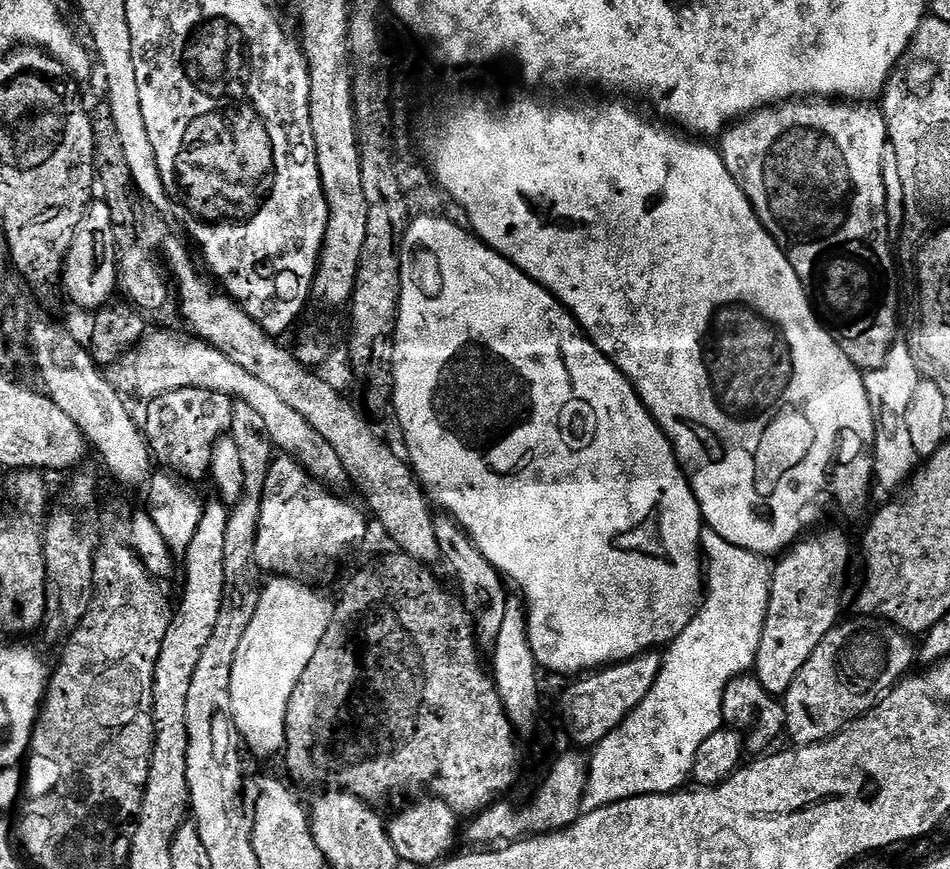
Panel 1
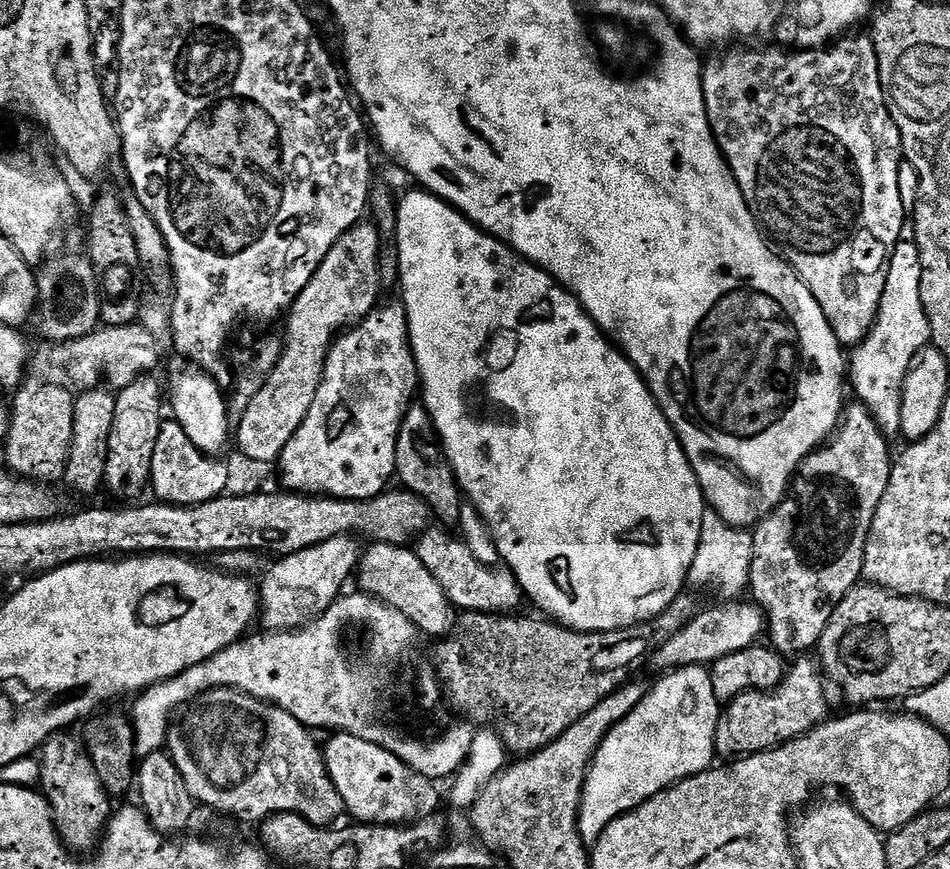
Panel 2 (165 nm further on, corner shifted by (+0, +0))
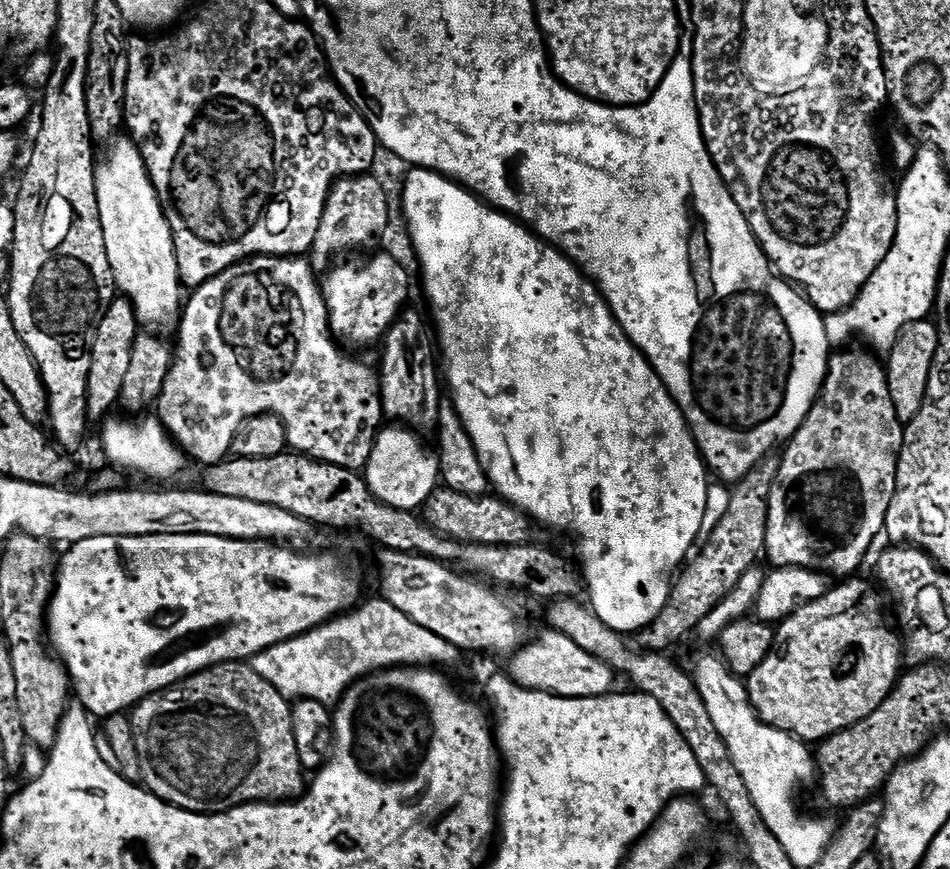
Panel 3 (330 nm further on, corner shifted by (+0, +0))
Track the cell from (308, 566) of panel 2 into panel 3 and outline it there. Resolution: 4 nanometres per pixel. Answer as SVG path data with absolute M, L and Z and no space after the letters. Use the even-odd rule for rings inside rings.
M384 426L376 436L374 450L362 475L372 493L390 508L407 512L423 509L441 483L440 457L419 439L423 440L407 426Z

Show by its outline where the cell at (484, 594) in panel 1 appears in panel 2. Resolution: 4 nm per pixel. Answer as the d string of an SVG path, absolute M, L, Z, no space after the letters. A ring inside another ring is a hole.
M412 406L407 409L400 423L398 438L396 439L396 475L397 481L401 480L403 487L409 492L418 494L422 502L431 510L441 525L458 525L462 493L460 483L456 480L454 470L450 466L448 456L444 452L436 427L427 410L422 406Z

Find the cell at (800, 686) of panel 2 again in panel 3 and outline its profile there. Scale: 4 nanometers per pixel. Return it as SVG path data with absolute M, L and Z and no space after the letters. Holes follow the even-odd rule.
M848 578L829 587L822 598L804 604L794 614L779 621L776 641L762 666L746 677L748 697L754 710L770 726L797 736L805 742L823 742L835 732L862 722L892 693L902 675L902 636L884 617L884 600L875 583Z

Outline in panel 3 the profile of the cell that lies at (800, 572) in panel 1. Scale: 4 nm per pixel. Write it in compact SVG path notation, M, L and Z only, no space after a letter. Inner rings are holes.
M852 347L837 351L840 353L829 359L820 395L802 426L783 449L785 452L770 492L766 518L764 556L773 569L809 568L829 577L848 578L859 573L856 571L864 555L884 532L884 519L896 489L896 458L904 445L904 424L890 398L885 365L881 361L879 364L871 351Z

